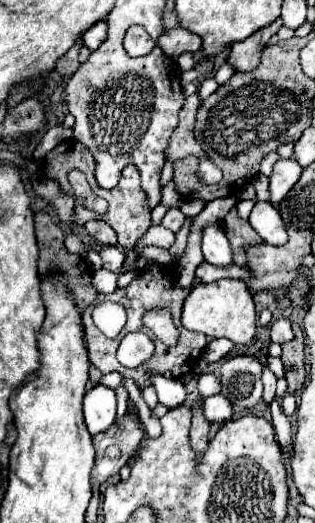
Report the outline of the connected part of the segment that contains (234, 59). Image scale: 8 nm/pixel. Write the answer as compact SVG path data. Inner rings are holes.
M274 20L266 28L254 32L250 38L242 42L232 42L230 44L230 54L226 62L236 70L236 72L250 72L260 64L260 52L262 48L274 38L278 28L282 26L282 20Z

